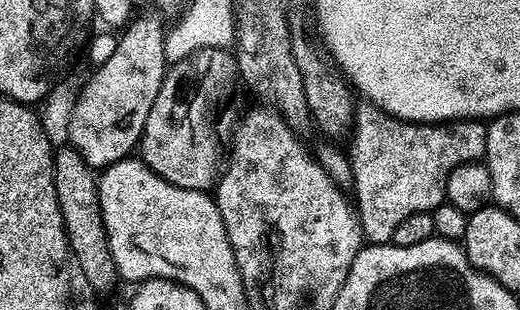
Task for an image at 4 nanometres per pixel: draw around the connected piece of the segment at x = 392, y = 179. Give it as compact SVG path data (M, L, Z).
M375 106L356 109L354 127L350 133L353 148L350 157L353 168L354 207L360 218L360 230L369 245L389 243L394 229L410 214L432 213L439 204L445 203L446 178L454 166L474 164L484 160L488 129L479 120L453 120L442 124L412 124L398 120Z

